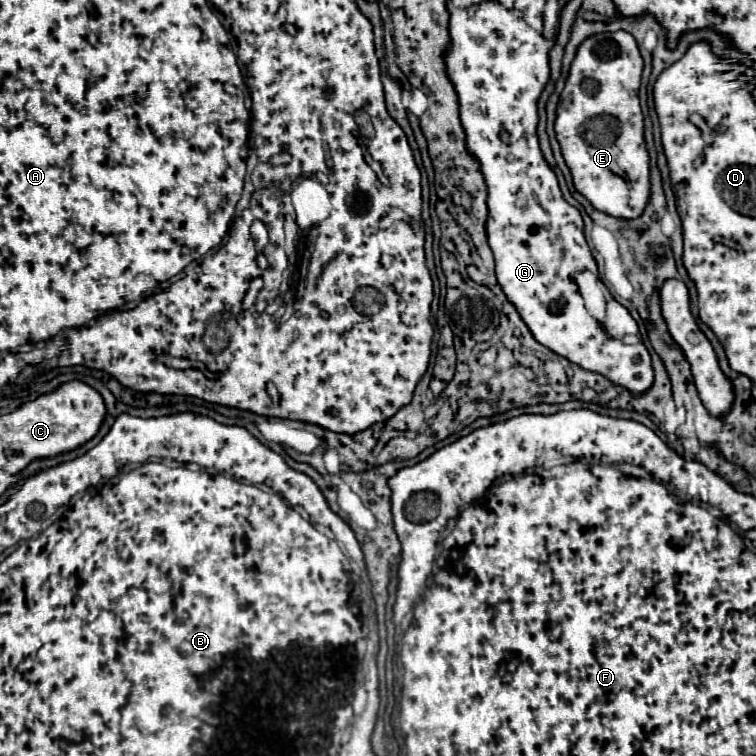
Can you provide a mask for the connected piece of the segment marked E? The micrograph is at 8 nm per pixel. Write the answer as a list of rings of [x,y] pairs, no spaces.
[[[603,32],[587,38],[571,64],[557,106],[555,132],[575,188],[601,212],[633,220],[649,202],[649,152],[643,138],[639,86],[643,58],[629,32]]]

